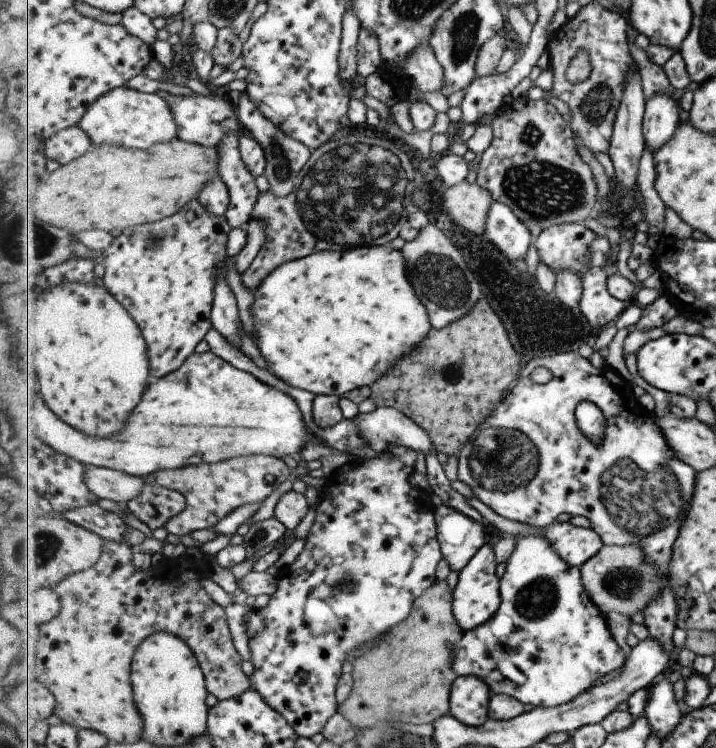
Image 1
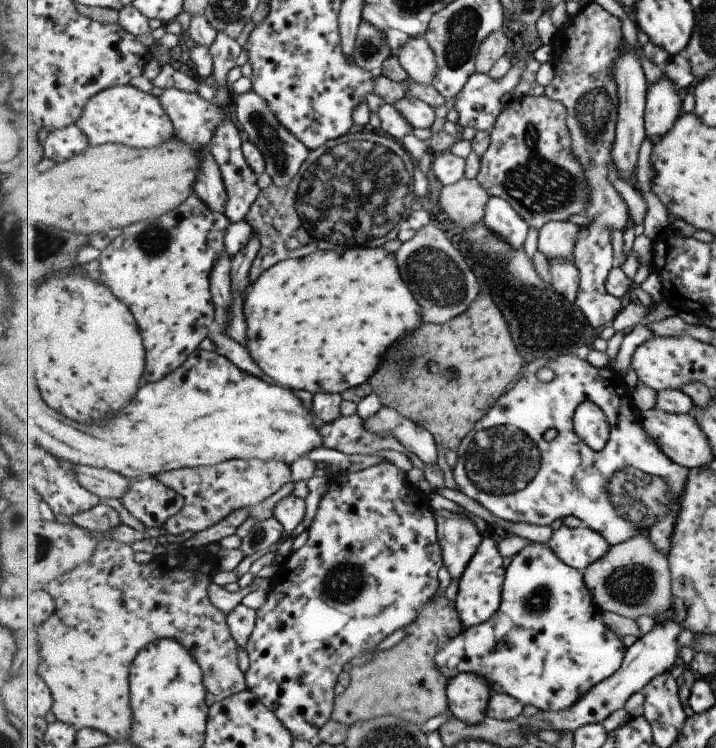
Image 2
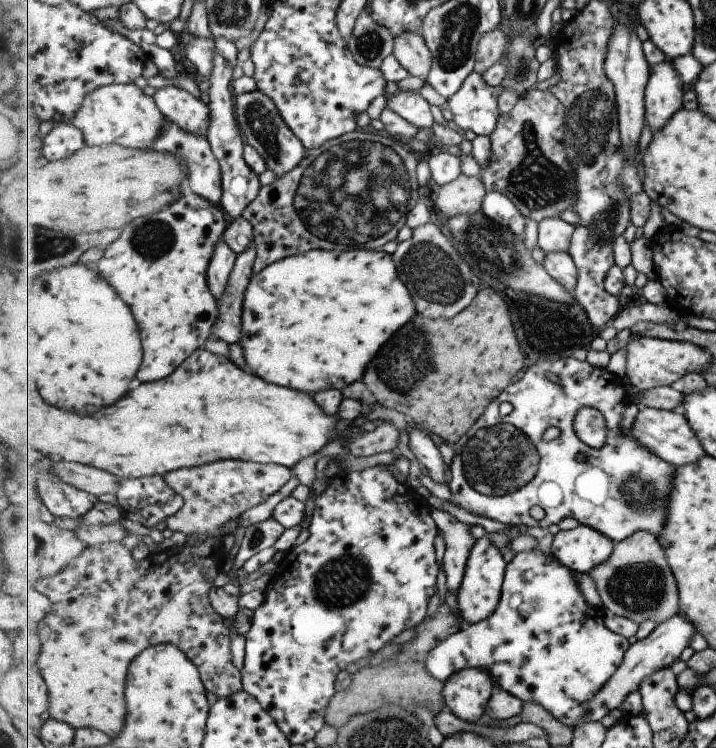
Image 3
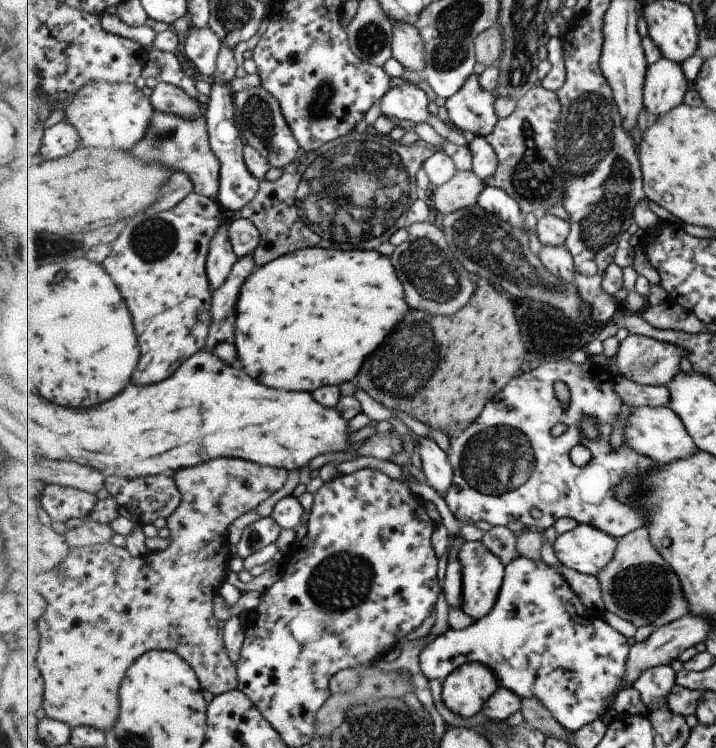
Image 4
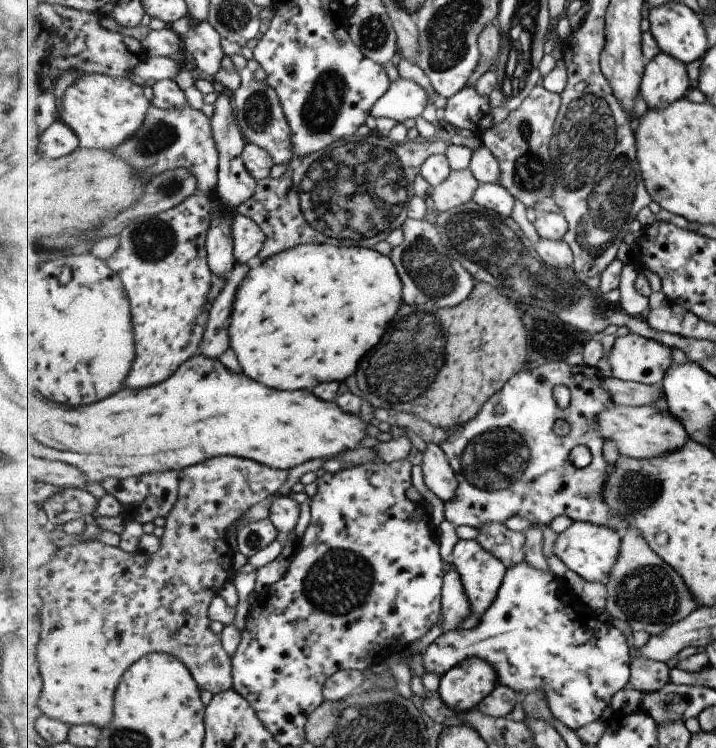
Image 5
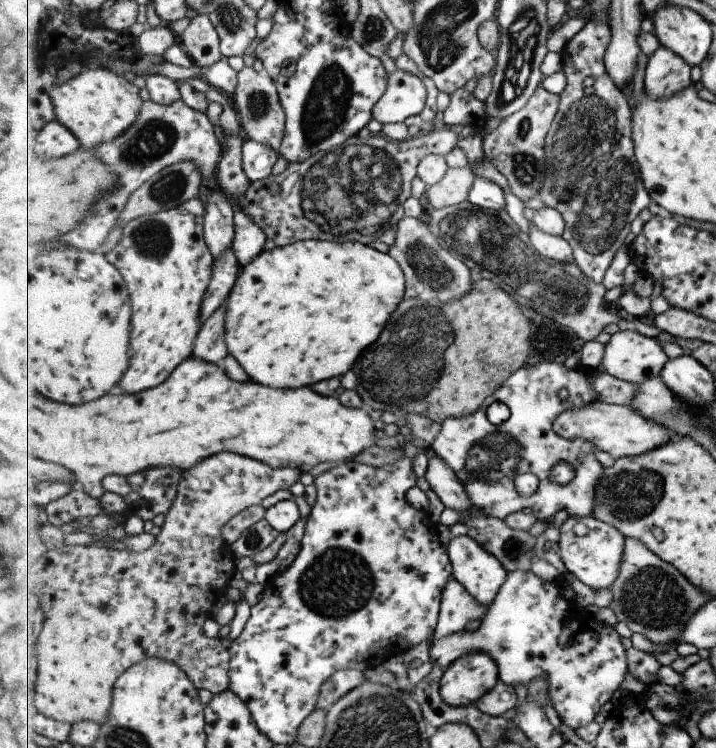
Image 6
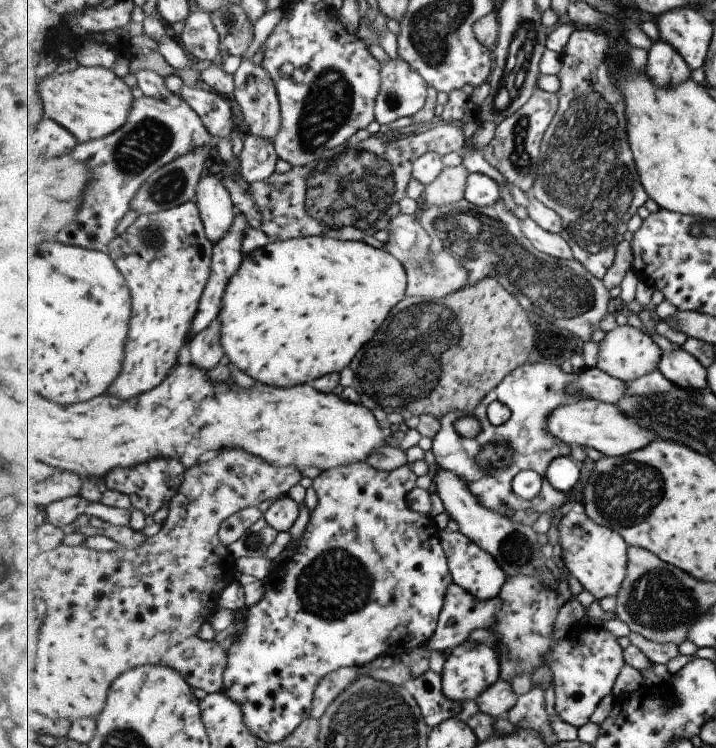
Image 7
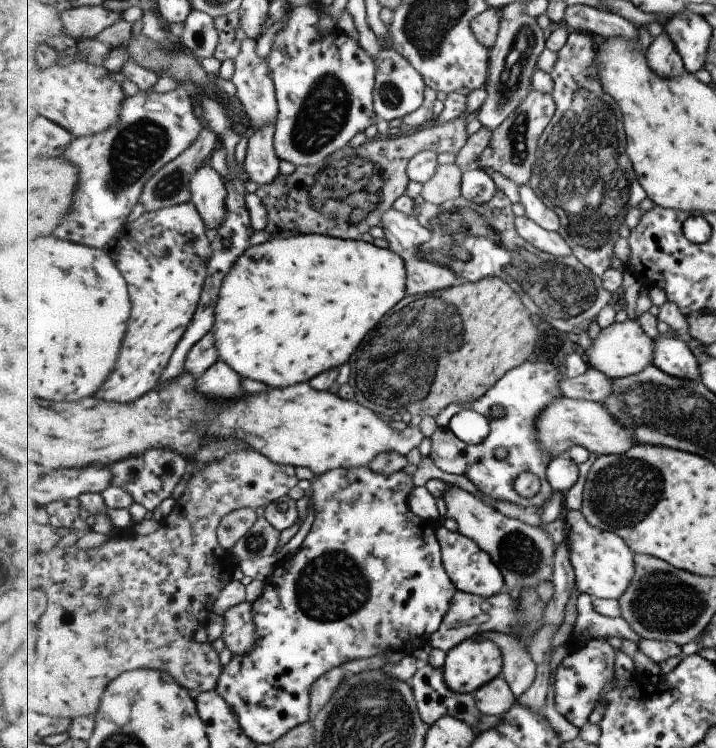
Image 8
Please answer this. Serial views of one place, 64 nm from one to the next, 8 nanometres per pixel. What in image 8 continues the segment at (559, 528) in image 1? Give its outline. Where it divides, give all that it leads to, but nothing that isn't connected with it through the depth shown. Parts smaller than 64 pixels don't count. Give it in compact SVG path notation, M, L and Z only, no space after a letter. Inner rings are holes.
M581 509L567 511L563 522L571 548L571 564L575 570L577 588L581 593L591 594L596 602L605 599L621 600L635 576L634 550L616 532L601 530L589 524Z

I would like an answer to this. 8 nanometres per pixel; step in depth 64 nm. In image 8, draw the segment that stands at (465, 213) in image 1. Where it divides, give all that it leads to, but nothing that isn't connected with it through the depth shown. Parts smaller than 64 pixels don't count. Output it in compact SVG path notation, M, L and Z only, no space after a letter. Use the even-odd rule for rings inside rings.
M457 164L439 165L437 174L423 185L419 199L444 206L449 201L461 198L465 170Z

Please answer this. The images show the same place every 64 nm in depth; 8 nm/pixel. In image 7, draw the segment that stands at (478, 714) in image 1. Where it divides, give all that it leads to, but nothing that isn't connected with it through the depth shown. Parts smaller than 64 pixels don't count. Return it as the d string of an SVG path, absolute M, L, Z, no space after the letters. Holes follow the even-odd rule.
M467 639L462 645L451 651L451 656L444 662L443 670L443 692L453 702L466 700L477 700L487 688L501 680L501 658L495 652L494 647L487 644L476 643Z

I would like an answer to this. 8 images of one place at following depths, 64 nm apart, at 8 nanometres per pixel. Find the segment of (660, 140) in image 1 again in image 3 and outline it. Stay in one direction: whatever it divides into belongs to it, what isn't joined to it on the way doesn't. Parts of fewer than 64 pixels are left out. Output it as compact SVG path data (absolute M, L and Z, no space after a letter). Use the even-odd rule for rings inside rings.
M670 60L652 67L646 88L646 124L653 132L663 130L683 107L685 84Z

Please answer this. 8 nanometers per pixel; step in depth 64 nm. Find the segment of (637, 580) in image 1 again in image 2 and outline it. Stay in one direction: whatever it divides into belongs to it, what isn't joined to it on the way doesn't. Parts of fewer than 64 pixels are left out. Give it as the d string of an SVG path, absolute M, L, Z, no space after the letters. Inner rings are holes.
M646 532L610 547L605 556L587 566L583 573L587 588L603 611L637 621L641 615L657 618L674 608L673 577L668 556L653 544Z

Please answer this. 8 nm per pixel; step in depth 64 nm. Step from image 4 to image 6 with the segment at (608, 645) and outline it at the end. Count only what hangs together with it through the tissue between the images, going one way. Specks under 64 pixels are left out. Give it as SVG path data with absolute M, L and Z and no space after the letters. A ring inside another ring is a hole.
M515 570L509 573L476 632L465 630L451 638L434 640L433 666L444 672L469 652L486 652L497 662L500 680L509 686L528 686L531 680L546 674L554 710L561 722L576 732L595 720L603 704L612 702L630 669L628 650L614 622L597 622L582 608L575 608L576 601L563 596L559 581L545 581L532 570Z

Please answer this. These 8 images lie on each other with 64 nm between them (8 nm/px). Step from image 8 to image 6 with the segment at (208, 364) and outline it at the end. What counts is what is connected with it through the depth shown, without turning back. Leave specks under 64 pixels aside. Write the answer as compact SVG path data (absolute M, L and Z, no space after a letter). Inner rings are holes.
M227 302L213 312L213 316L209 316L201 328L200 335L197 336L197 344L193 355L201 360L213 362L213 364L221 364L223 358L227 358L230 354L225 340L227 334Z

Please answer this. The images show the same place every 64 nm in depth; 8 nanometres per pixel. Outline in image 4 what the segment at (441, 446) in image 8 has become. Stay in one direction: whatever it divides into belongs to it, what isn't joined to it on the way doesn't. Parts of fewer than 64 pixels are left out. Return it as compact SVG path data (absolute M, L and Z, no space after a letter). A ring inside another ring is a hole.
M569 358L553 361L553 362L545 362L545 364L541 364L541 366L537 366L537 368L525 373L521 372L517 375L511 382L509 382L508 386L504 388L503 391L500 392L499 395L495 396L487 406L485 406L485 410L481 413L481 416L465 430L465 432L461 432L459 436L455 436L455 438L450 437L451 440L451 448L449 448L449 460L451 461L451 466L454 468L454 476L453 476L453 486L451 486L451 490L447 493L447 496L444 497L446 501L446 505L452 512L452 514L463 524L475 524L475 522L480 522L479 520L485 520L494 526L506 526L511 521L518 521L525 525L527 528L533 529L542 529L549 528L549 526L553 526L559 518L569 517L573 518L578 524L588 524L593 525L595 528L600 528L603 532L608 532L613 536L613 538L622 539L624 536L631 534L631 532L635 532L635 530L640 528L647 529L647 514L645 514L645 510L641 510L637 504L623 504L623 502L619 502L615 498L615 490L620 480L623 480L625 476L637 476L639 478L639 474L645 474L647 470L651 470L657 462L653 460L653 458L647 458L647 456L641 456L641 454L637 454L635 450L631 450L627 444L623 441L619 449L612 450L611 444L609 444L609 440L611 440L611 432L613 432L612 425L617 420L619 414L621 414L621 406L625 404L623 402L623 398L617 394L617 379L615 375L611 374L609 369L603 365L593 364L590 361L585 361L584 363L576 364L571 362ZM555 382L563 382L567 387L571 394L571 399L569 400L566 407L561 406L561 402L557 400L557 396L555 396ZM585 416L591 416L591 418L595 418L595 422L597 422L597 426L599 426L599 440L589 440L589 438L585 438L585 434L583 434L583 430L581 430L581 424L583 424L583 420L585 420ZM556 424L565 424L568 428L568 434L562 438L558 438L551 434L553 427ZM581 445L587 447L591 452L591 460L586 466L577 467L573 462L571 462L571 458L569 458L569 454L571 454L571 450L575 448L575 446ZM533 508L537 508L541 511L541 518L537 519L533 514L531 514L531 510Z

